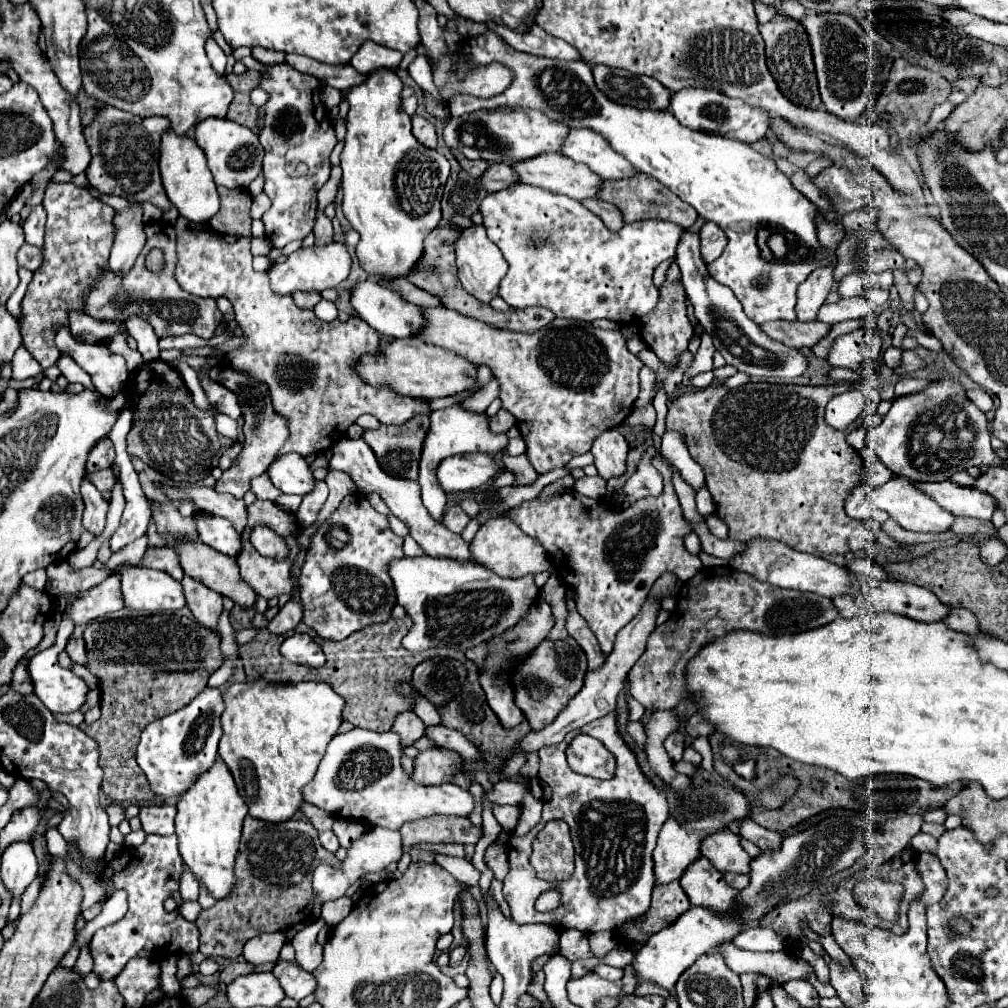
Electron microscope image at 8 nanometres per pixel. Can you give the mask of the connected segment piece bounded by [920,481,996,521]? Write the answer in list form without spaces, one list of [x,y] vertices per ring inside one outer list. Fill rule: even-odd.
[[[952,481],[922,483],[920,487],[938,505],[944,505],[944,509],[948,509],[958,517],[974,517],[974,519],[990,521],[996,509],[996,501],[988,493],[974,487],[962,487]]]

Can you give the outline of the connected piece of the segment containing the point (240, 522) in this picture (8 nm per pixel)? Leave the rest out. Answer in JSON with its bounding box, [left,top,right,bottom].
[164,487,248,534]

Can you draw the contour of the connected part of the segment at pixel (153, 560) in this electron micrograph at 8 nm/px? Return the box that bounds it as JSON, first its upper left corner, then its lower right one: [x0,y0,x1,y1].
[140,545,184,581]

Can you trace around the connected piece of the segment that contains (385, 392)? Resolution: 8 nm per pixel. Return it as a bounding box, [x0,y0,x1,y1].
[174,219,432,457]

